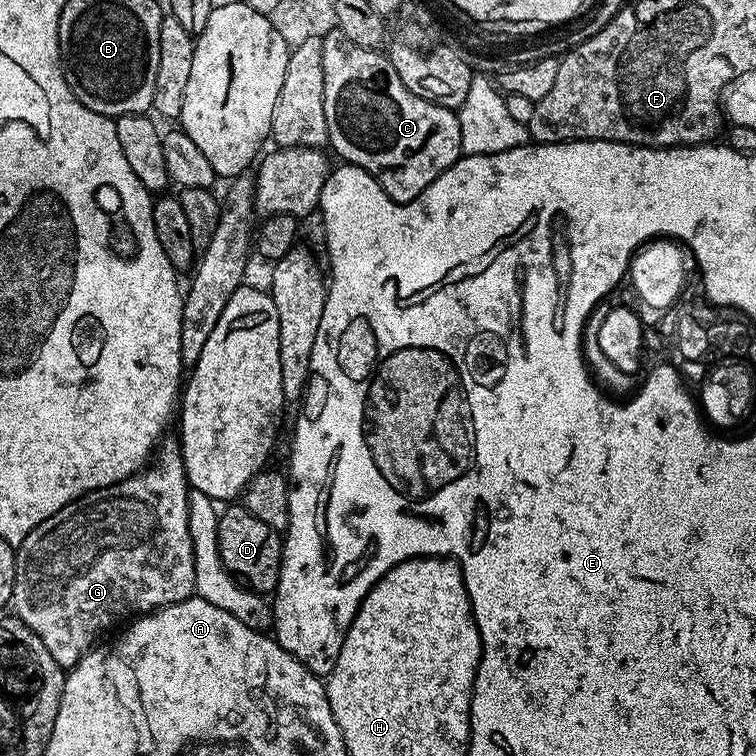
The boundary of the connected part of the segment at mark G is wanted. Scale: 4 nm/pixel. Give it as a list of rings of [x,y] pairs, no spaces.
[[[165,439],[163,443],[155,449],[154,463],[151,466],[145,466],[133,476],[128,476],[124,480],[119,480],[116,484],[111,484],[105,488],[99,488],[93,492],[85,492],[74,502],[62,506],[58,514],[50,514],[46,522],[34,526],[30,534],[16,548],[16,573],[14,574],[14,594],[10,605],[15,619],[21,620],[50,650],[50,658],[58,662],[62,669],[73,668],[83,656],[93,647],[96,635],[103,628],[112,628],[119,620],[127,621],[129,618],[139,617],[141,614],[147,614],[156,611],[157,608],[165,608],[167,604],[189,600],[196,590],[196,579],[194,578],[194,546],[192,545],[192,535],[190,534],[190,522],[188,521],[188,502],[190,499],[190,485],[188,475],[184,473],[184,459],[180,453],[179,439]]]

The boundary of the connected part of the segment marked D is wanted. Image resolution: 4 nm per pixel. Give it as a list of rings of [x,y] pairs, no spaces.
[[[228,506],[216,517],[218,530],[218,554],[222,558],[222,566],[243,587],[251,588],[253,592],[272,594],[276,591],[280,559],[282,558],[281,533],[270,530],[266,522],[262,522],[254,514],[250,514],[243,506]]]

